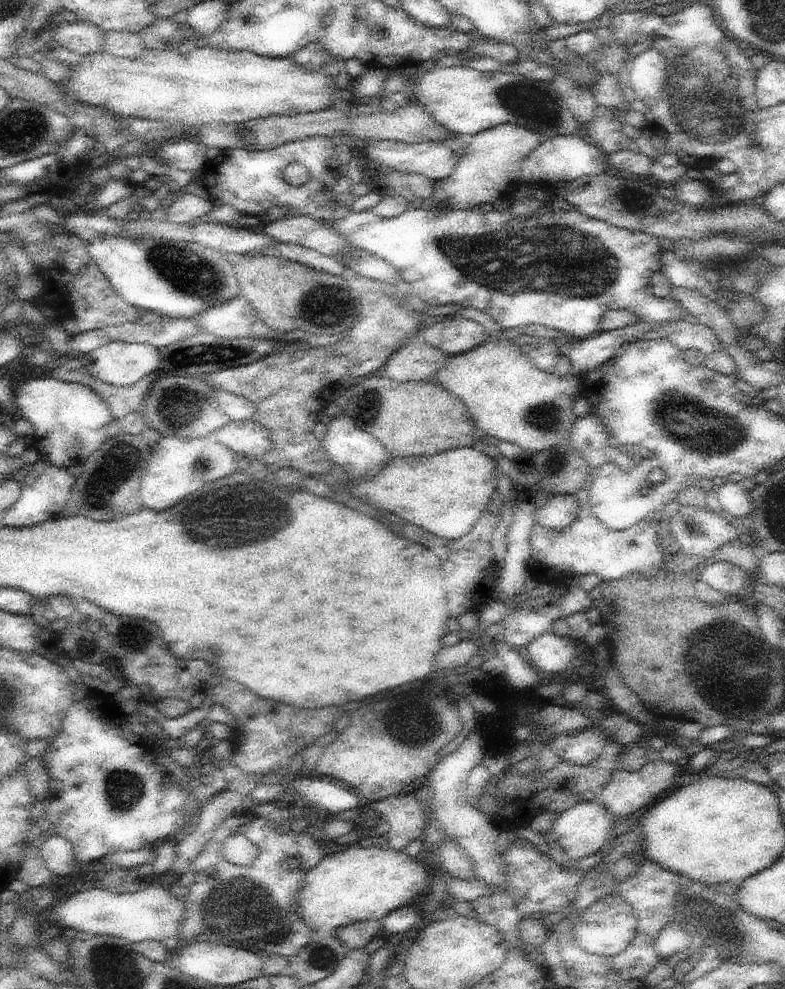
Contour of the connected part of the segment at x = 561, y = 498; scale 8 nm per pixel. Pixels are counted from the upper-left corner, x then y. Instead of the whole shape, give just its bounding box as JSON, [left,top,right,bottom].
[536,495,578,531]

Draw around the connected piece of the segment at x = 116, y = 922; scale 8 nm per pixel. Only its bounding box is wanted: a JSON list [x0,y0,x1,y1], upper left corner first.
[50,884,187,944]

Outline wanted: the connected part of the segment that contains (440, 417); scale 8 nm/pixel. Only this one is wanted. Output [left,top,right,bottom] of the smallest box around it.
[326,375,481,457]

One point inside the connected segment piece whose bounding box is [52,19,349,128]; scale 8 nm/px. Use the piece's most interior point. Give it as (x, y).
(208, 85)

